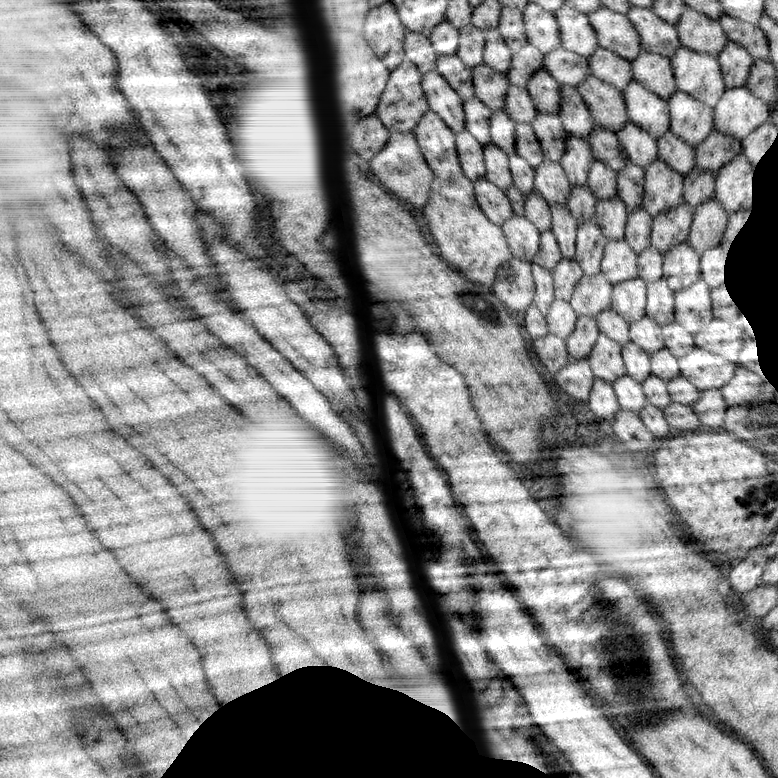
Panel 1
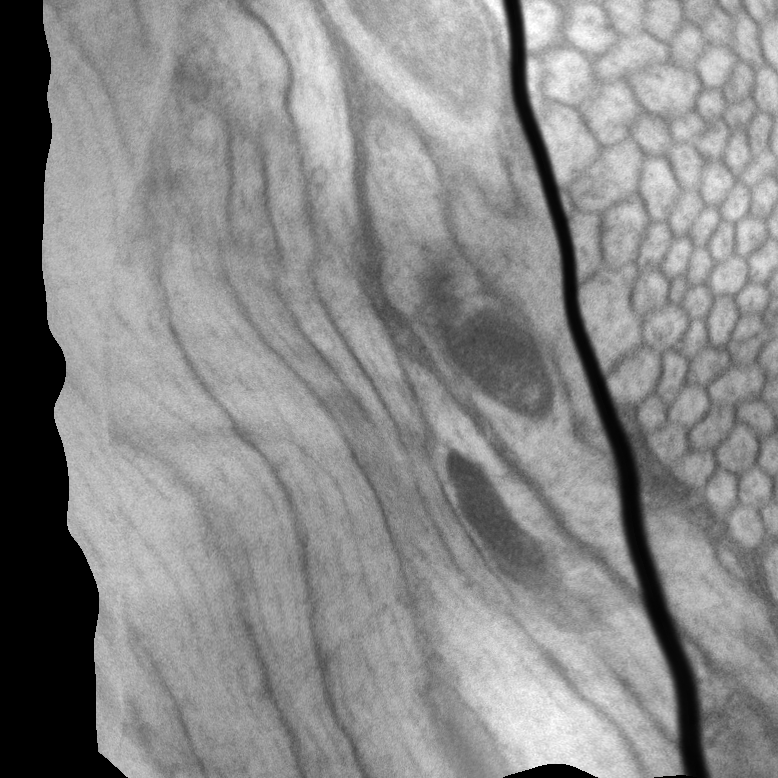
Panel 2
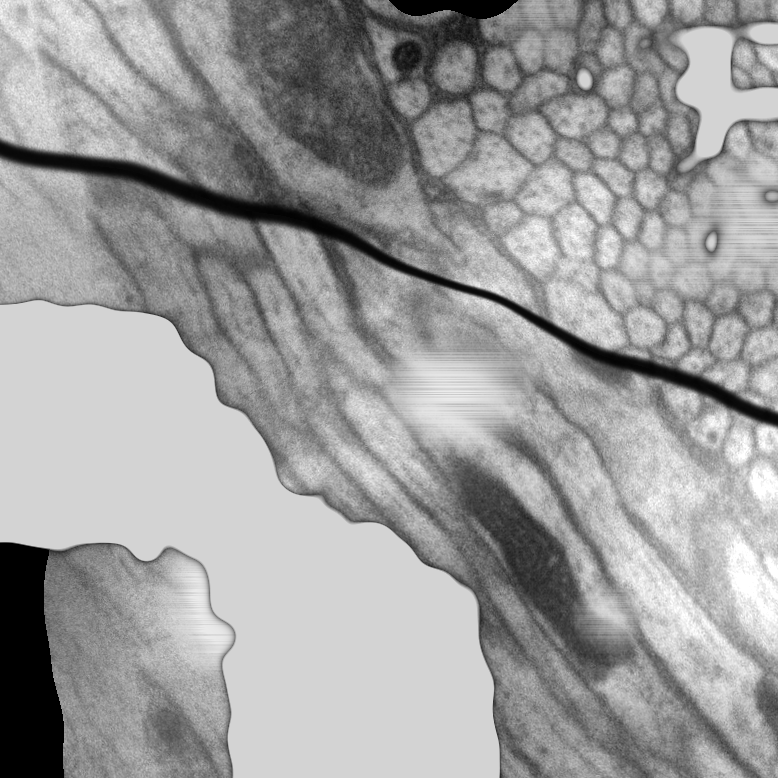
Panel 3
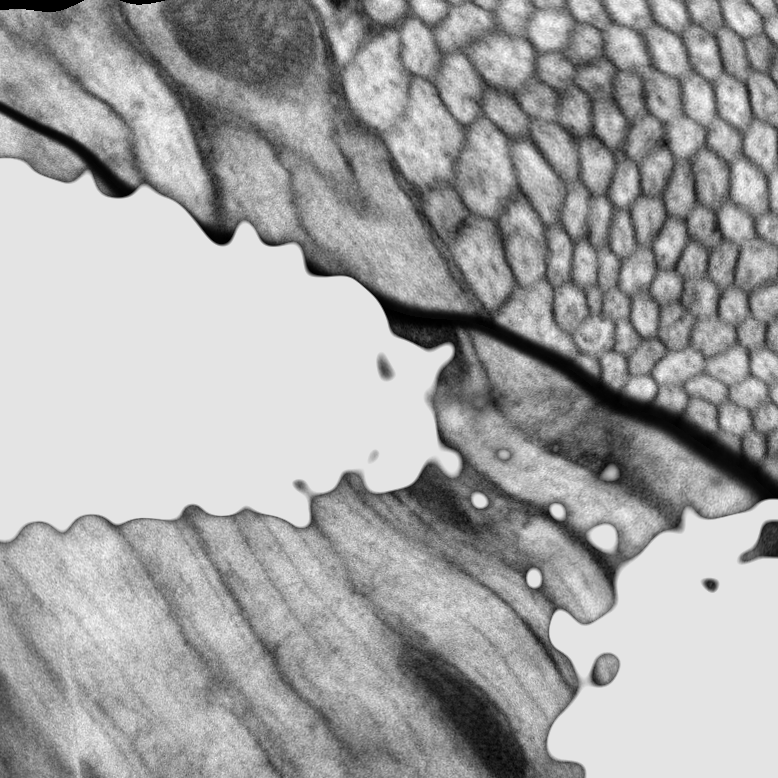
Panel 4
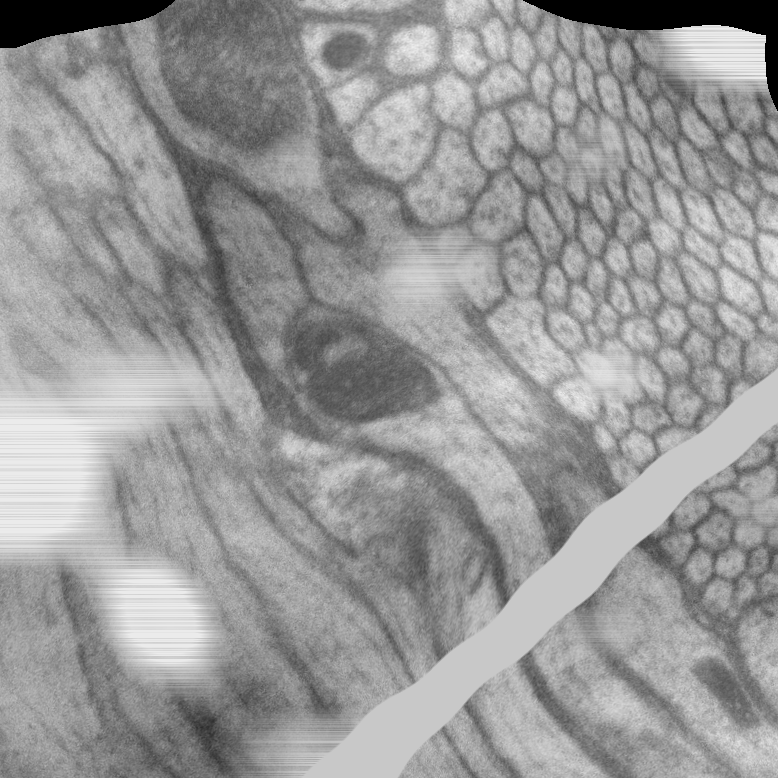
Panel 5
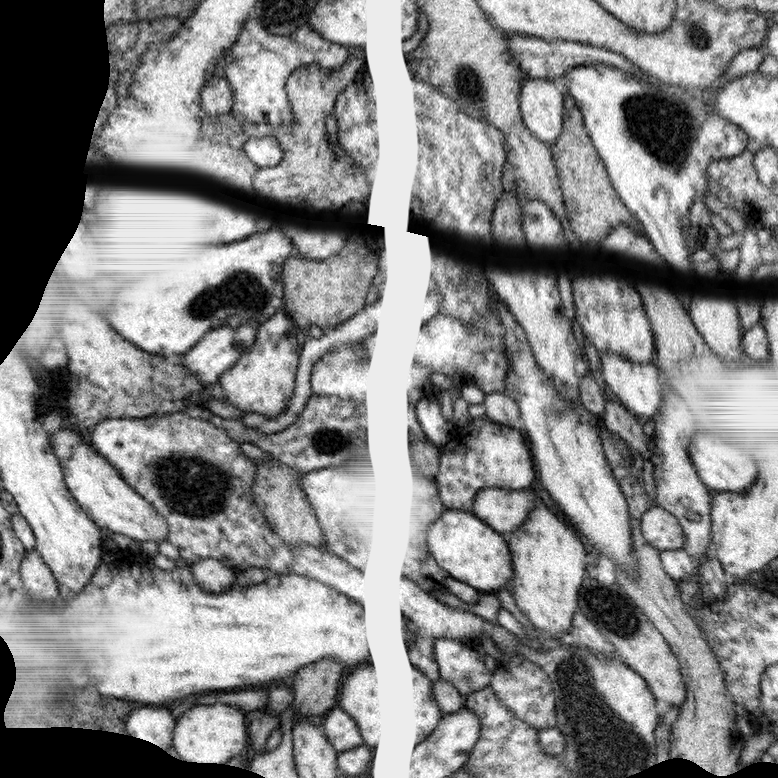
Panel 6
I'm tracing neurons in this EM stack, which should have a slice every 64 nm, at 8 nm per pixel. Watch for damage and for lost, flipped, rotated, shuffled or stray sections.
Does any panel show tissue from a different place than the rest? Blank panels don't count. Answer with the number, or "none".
6

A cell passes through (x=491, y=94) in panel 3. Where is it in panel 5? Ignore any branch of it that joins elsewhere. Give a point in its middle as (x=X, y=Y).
(x=456, y=98)

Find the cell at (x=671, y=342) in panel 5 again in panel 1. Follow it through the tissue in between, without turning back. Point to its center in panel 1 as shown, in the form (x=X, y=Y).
(x=580, y=158)

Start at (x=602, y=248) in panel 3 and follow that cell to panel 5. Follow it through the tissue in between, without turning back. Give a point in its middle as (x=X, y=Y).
(x=555, y=296)

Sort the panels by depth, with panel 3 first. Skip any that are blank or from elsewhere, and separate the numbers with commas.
3, 1, 2, 4, 5

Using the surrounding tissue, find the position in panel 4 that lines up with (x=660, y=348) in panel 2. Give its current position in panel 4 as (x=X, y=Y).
(x=593, y=349)

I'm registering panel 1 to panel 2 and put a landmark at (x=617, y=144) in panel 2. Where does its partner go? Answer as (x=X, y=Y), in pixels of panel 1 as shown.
(x=401, y=69)

